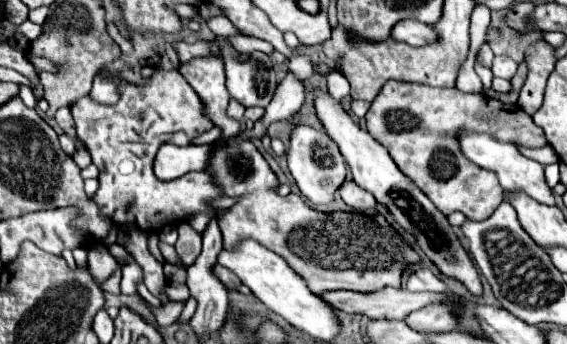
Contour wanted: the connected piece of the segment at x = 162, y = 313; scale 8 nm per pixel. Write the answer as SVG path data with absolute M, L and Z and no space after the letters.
M164 303L160 309L152 309L154 315L156 315L156 321L160 327L168 327L172 323L176 323L180 319L180 313L184 309L184 303L178 305L178 303Z

